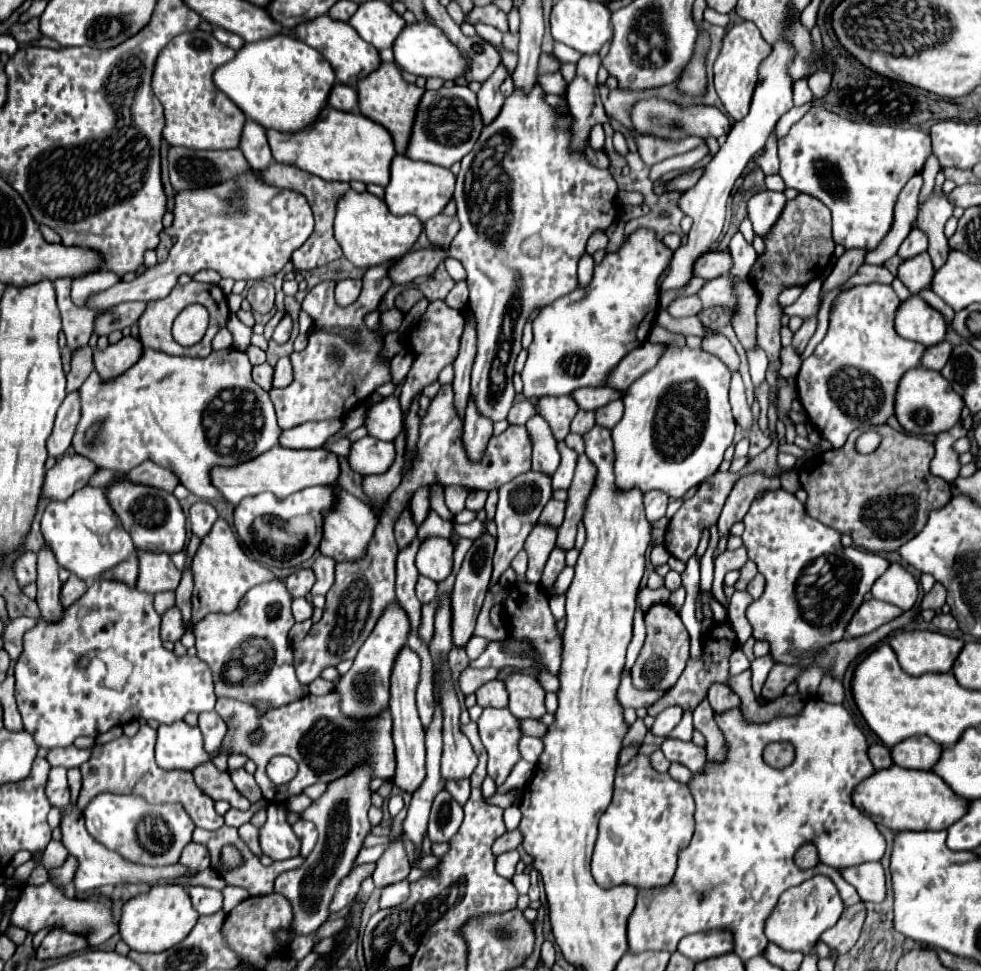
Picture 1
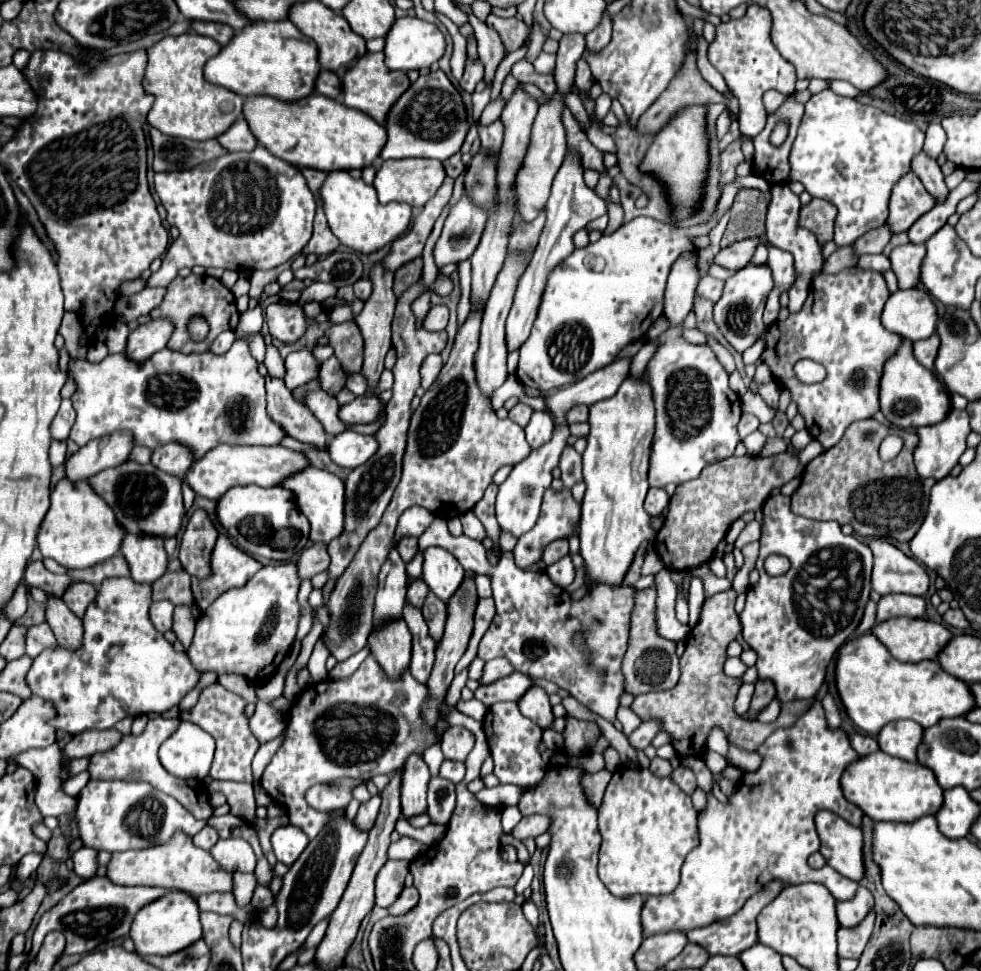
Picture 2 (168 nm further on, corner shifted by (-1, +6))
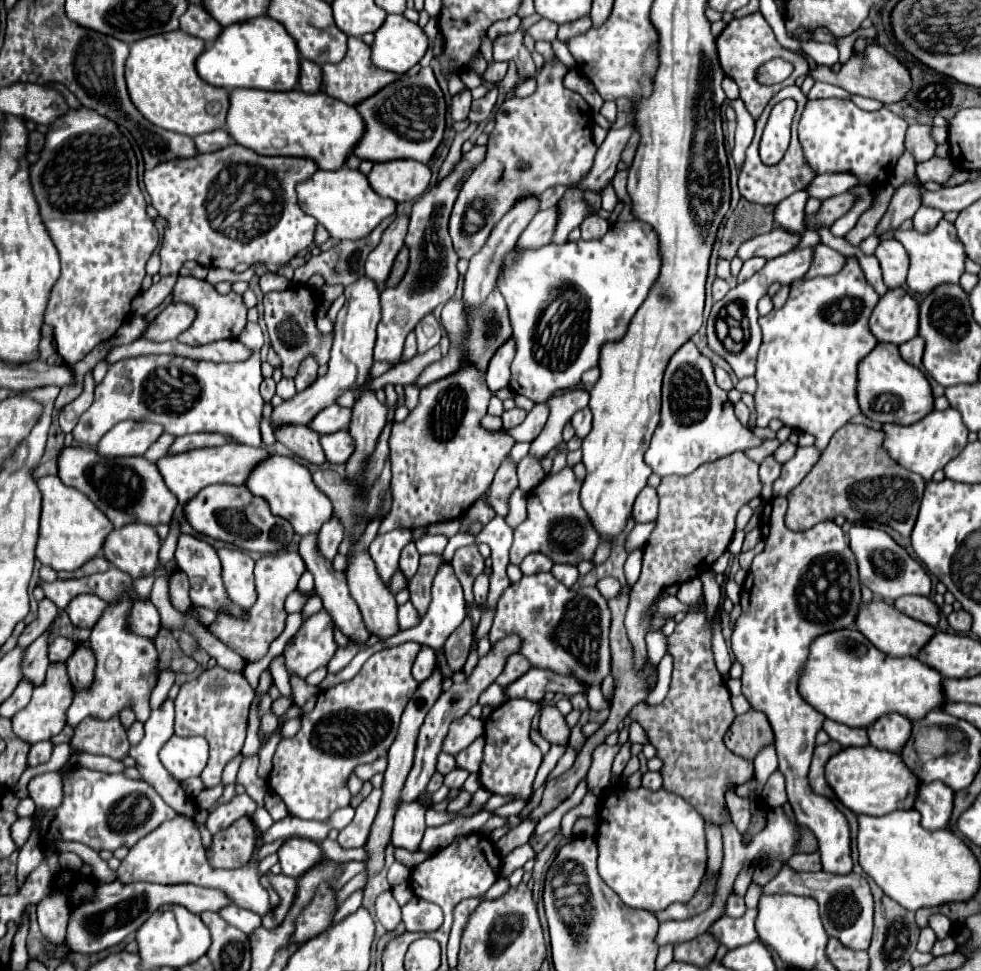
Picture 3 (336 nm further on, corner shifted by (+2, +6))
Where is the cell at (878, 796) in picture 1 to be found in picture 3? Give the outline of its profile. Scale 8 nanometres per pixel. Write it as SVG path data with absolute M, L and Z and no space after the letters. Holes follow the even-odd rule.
M875 746L865 748L843 748L835 754L827 766L825 776L837 798L855 814L885 816L895 810L913 810L919 792L919 778L901 762L899 754L877 750Z

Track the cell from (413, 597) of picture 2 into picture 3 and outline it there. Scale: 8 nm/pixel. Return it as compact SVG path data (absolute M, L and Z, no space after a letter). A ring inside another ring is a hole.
M405 602L405 604L399 606L399 626L401 626L401 630L413 628L419 622L421 622L421 618L419 618L419 614L417 614L417 610L411 602Z

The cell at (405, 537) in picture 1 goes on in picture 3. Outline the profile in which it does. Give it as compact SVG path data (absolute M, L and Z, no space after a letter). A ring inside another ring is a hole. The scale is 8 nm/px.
M409 542L403 552L401 552L401 560L399 560L399 568L401 572L405 574L405 578L411 578L415 572L417 572L417 566L419 566L419 552L415 548L413 542Z

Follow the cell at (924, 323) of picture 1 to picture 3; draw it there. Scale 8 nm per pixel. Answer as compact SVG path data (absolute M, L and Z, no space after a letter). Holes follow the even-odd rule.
M895 288L877 302L871 320L871 332L879 342L903 344L919 334L919 302L907 290Z

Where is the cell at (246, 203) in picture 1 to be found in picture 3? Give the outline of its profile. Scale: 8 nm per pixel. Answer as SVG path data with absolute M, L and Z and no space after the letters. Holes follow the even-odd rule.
M233 144L225 150L199 154L195 158L177 158L171 162L157 164L145 172L145 188L151 196L153 208L159 216L169 222L161 240L161 276L179 274L187 260L201 260L207 254L207 268L233 270L237 264L265 262L271 272L277 272L297 252L313 244L313 232L317 220L305 214L297 202L297 184L309 180L317 166L309 158L283 158L283 156L261 156L251 148Z

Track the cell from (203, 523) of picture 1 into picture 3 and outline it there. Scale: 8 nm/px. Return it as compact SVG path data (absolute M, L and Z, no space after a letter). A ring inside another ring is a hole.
M181 534L179 536L179 542L177 542L177 552L175 552L175 560L177 560L177 566L189 576L189 584L191 584L191 600L195 606L207 606L211 608L213 612L229 612L233 616L243 616L243 608L241 606L235 606L233 602L229 602L225 590L223 590L223 582L221 582L221 564L219 564L219 558L217 558L217 552L215 548L201 540L201 538L195 538L191 534Z

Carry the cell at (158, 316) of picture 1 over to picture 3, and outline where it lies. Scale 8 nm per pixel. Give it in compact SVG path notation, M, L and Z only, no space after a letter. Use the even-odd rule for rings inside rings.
M193 276L177 278L177 284L173 288L173 302L185 302L197 312L193 324L177 338L183 344L197 346L197 344L209 344L215 340L223 340L223 338L237 338L237 334L243 330L247 322L247 306L243 304L241 294L235 294L235 292L219 294L215 286L211 286L207 280L199 280Z

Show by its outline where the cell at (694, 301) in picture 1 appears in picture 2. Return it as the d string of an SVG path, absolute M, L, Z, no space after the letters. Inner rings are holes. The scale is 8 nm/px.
M706 276L700 280L700 286L698 286L698 294L712 300L712 302L718 302L720 296L722 296L722 290L724 290L724 282L718 280L718 278L712 278L712 276Z

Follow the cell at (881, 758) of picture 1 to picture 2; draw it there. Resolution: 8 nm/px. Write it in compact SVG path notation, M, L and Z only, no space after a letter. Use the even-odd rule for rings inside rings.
M856 732L856 734L848 734L848 738L850 738L850 746L858 752L858 756L872 754L872 752L878 750L878 742L868 734L858 734Z

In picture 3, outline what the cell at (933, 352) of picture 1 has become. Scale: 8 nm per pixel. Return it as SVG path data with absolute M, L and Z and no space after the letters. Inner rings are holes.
M917 336L917 338L913 338L913 340L905 342L905 344L901 344L901 346L899 346L899 352L901 352L901 356L903 356L903 360L905 360L905 362L909 362L909 364L913 364L913 366L921 368L921 366L923 366L925 340Z

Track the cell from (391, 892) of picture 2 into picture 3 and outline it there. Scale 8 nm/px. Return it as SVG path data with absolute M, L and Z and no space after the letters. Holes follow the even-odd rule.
M385 890L377 896L375 916L385 926L385 930L395 930L395 926L401 922L401 908L397 900L393 898L391 890Z

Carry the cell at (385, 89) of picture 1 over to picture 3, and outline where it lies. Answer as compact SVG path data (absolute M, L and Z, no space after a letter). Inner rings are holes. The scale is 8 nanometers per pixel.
M349 38L349 50L347 50L347 56L345 60L341 60L339 64L325 64L323 66L323 84L321 84L321 92L349 104L349 106L357 106L361 104L363 100L371 98L373 94L377 94L377 90L385 88L387 84L395 82L399 76L393 74L393 72L387 72L387 70L381 70L377 68L373 62L371 62L371 48L359 38Z

